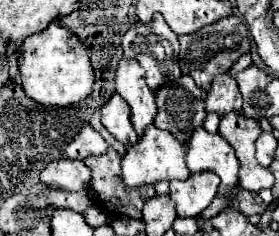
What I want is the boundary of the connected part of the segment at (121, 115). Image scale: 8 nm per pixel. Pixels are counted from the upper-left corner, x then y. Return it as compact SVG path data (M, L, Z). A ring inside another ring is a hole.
M118 93L112 95L112 99L100 109L102 113L102 125L126 147L132 147L138 139L136 133L132 131L132 123L128 119L130 111L128 111L128 103L124 103L124 99L120 99Z

